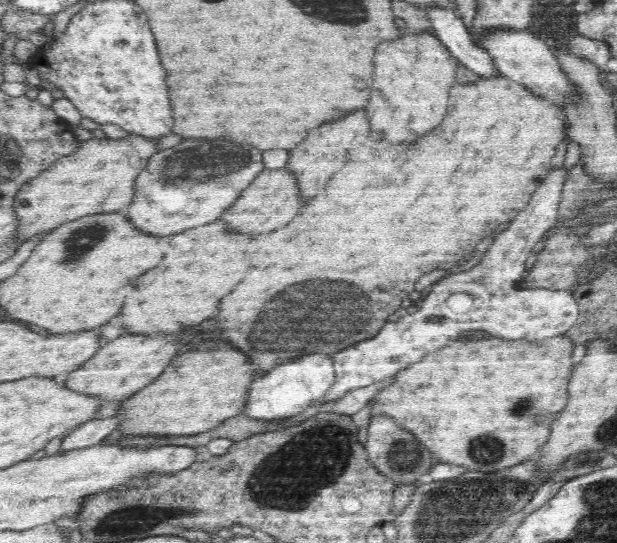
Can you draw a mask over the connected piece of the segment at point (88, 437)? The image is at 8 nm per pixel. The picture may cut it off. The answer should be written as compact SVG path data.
M116 416L105 419L92 419L82 423L82 426L76 427L76 430L70 436L63 438L58 454L100 444L106 436L117 430L120 423L121 420Z

